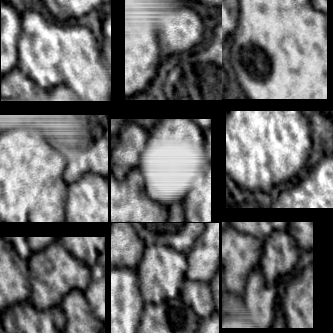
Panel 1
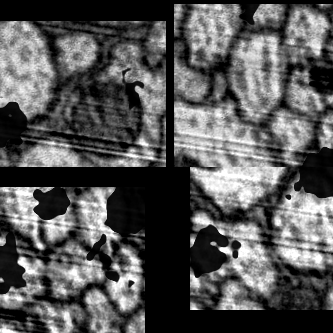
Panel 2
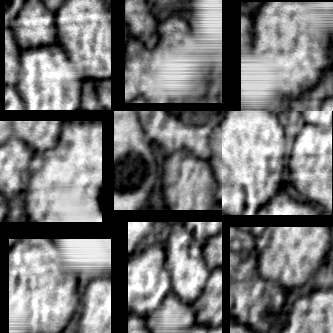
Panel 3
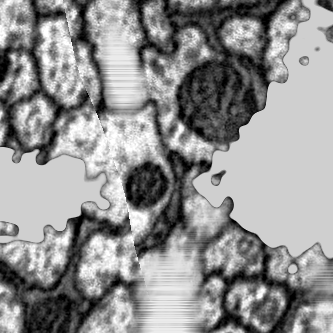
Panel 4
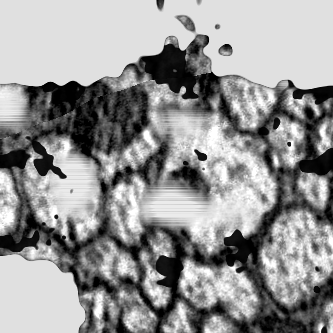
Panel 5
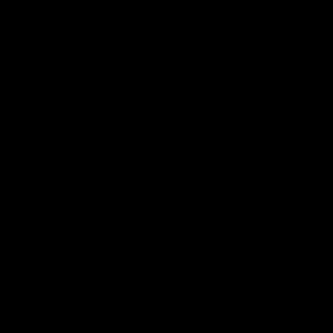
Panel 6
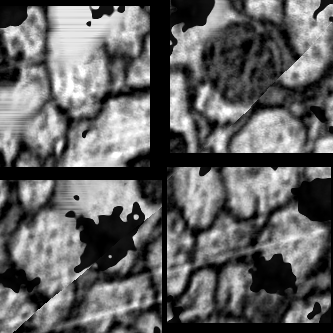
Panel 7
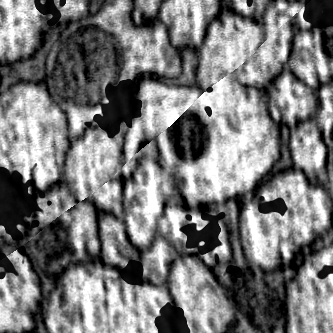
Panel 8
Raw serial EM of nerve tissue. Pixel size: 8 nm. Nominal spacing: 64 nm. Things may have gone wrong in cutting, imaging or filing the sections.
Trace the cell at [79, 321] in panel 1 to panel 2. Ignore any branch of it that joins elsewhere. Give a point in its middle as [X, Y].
[104, 323]

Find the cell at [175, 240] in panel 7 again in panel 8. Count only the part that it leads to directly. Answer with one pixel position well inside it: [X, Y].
[149, 190]

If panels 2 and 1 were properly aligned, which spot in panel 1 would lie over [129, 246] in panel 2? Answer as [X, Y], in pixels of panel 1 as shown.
[7, 6]

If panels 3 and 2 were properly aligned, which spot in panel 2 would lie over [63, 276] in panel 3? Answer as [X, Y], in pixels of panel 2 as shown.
[282, 215]

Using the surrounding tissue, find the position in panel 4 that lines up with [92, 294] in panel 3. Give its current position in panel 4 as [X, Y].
[89, 246]

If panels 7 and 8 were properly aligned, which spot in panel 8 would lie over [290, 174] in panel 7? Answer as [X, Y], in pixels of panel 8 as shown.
[0, 145]

